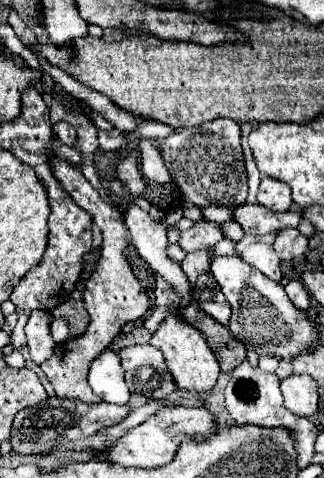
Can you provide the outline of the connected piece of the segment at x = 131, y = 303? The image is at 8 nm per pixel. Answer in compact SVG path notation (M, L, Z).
M56 160L54 170L56 170L56 178L60 178L64 190L74 198L74 202L92 214L94 222L102 230L104 242L102 242L98 266L92 272L92 276L88 278L86 290L84 290L84 304L86 304L86 310L90 312L90 324L88 324L86 332L68 340L68 342L56 344L54 354L40 368L44 370L50 384L54 386L56 396L100 403L100 397L93 393L92 388L88 386L88 380L86 380L90 362L112 344L112 340L120 334L120 330L126 322L138 320L148 312L150 298L146 296L140 280L134 276L134 272L128 264L128 258L124 254L126 248L130 246L132 238L130 238L130 232L122 220L122 214L116 208L108 206L100 198L100 194L96 192L96 188L84 178L82 172L72 168L72 164L64 162L64 160Z

